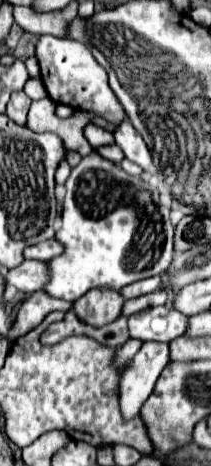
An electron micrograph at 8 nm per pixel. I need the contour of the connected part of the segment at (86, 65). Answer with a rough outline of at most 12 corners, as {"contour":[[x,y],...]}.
{"contour":[[41,35],[35,57],[55,103],[127,119],[89,49]]}

